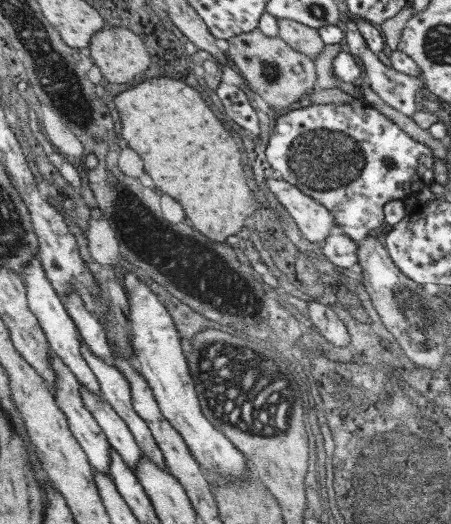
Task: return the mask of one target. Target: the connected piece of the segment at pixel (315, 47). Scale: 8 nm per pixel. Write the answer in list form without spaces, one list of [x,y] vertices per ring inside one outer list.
[[[279,19],[279,37],[298,53],[314,59],[322,53],[325,43],[320,38],[318,29],[292,19]]]

